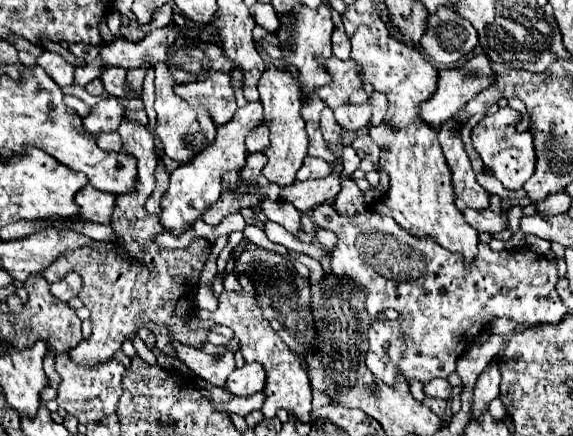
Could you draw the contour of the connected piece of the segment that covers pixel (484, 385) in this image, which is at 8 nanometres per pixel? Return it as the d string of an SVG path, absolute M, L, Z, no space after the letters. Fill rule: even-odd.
M490 361L488 367L480 373L480 377L476 381L476 387L474 387L476 409L480 409L480 405L488 405L494 397L498 397L498 387L500 387L498 363Z

